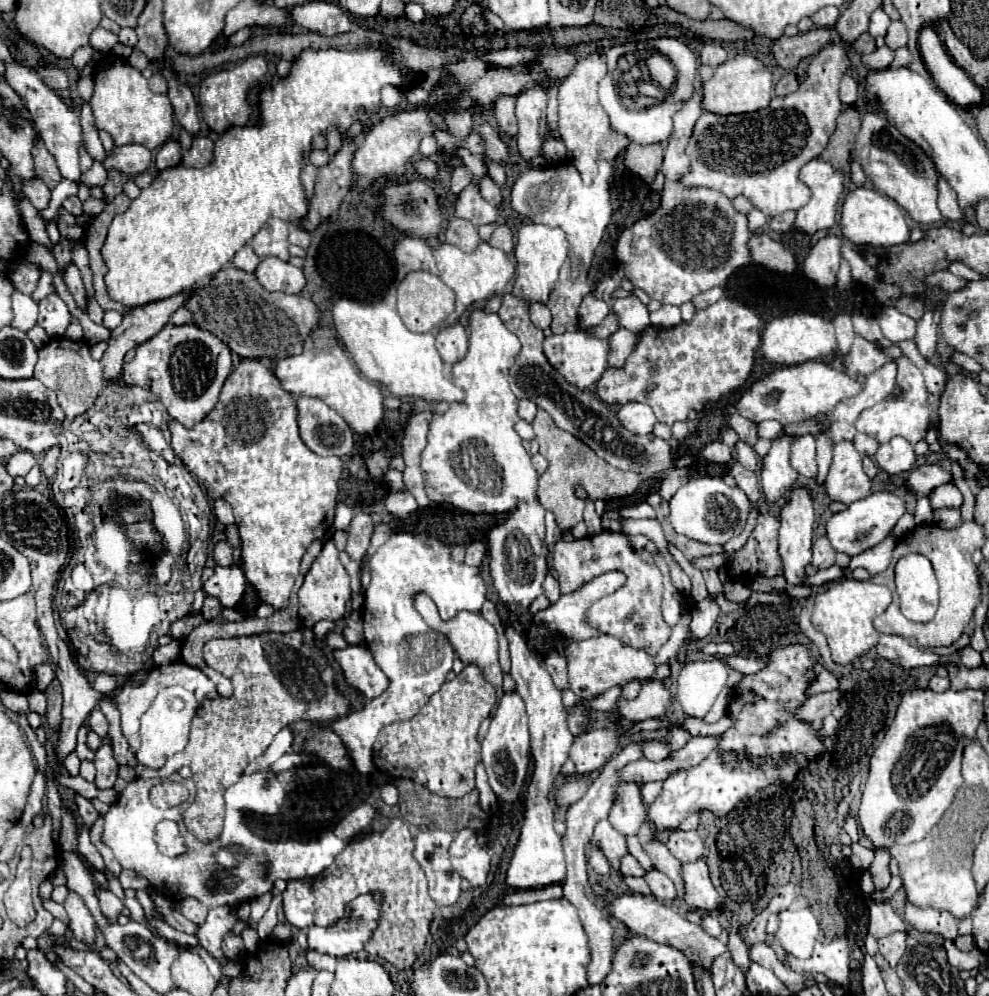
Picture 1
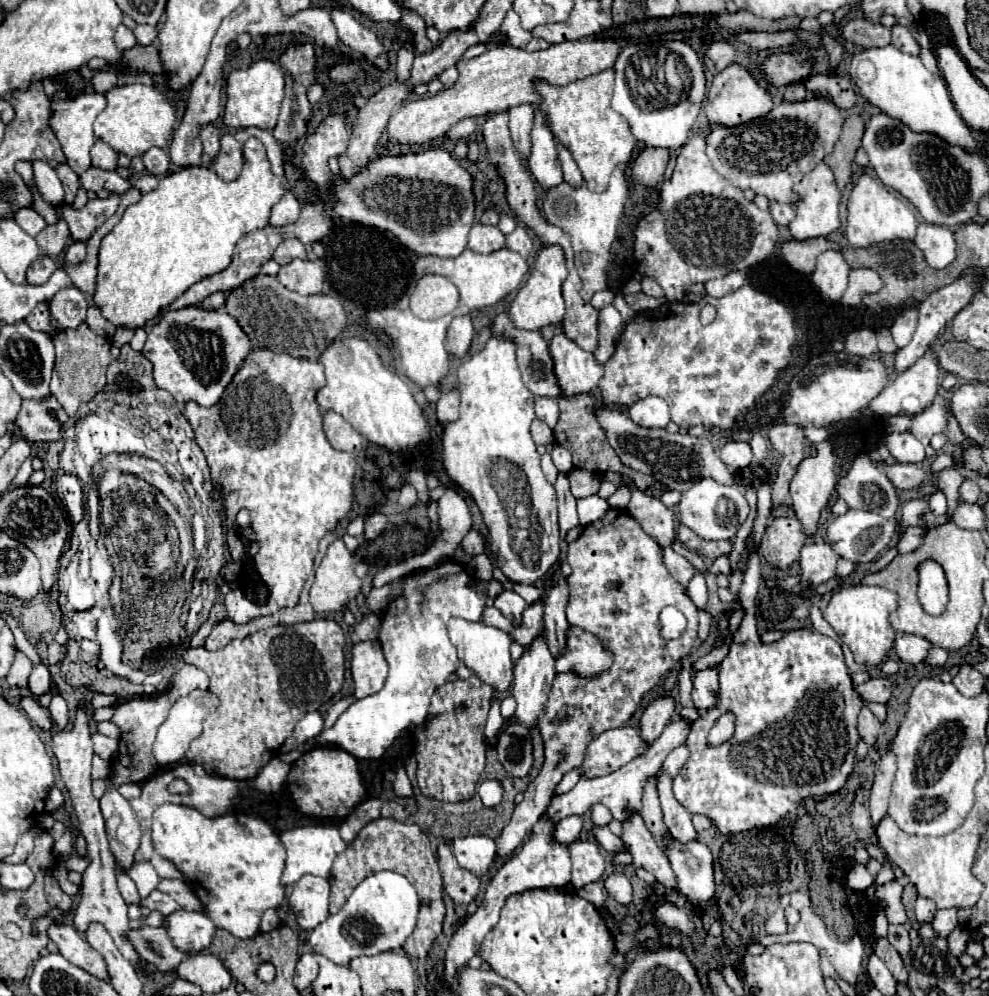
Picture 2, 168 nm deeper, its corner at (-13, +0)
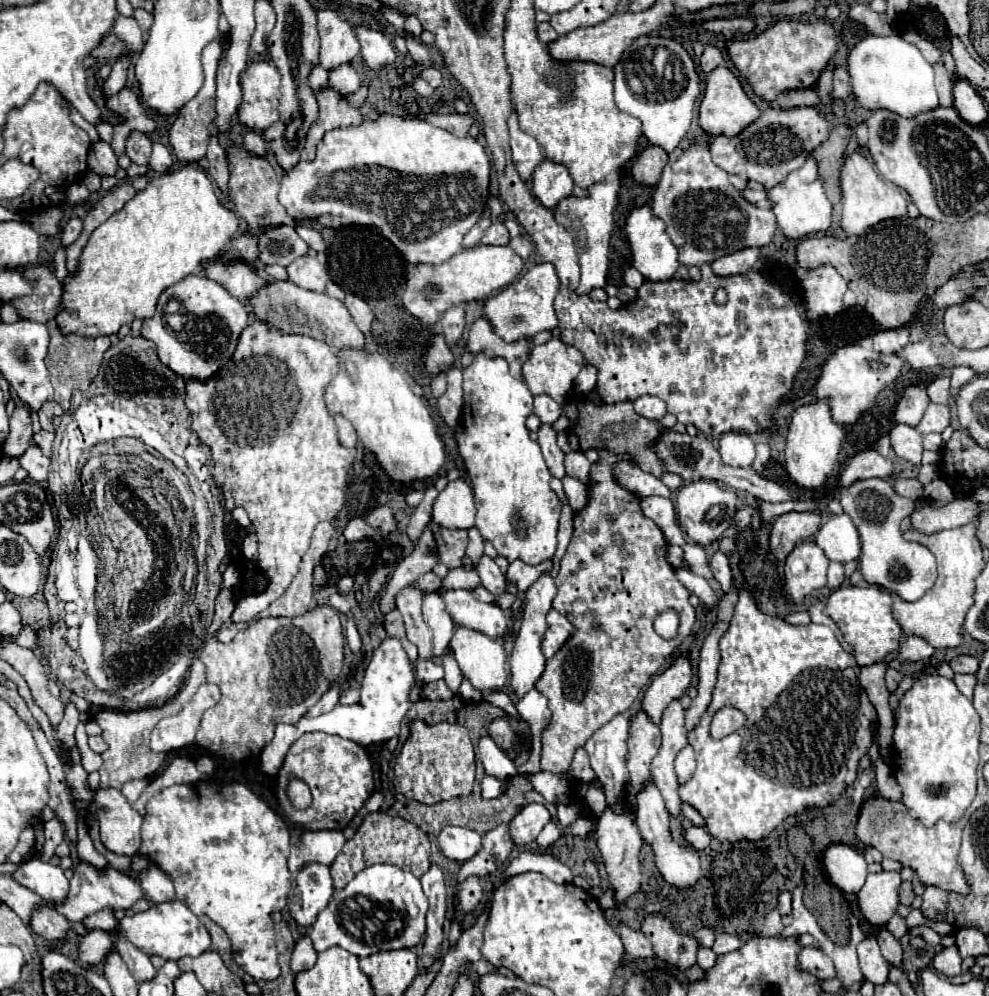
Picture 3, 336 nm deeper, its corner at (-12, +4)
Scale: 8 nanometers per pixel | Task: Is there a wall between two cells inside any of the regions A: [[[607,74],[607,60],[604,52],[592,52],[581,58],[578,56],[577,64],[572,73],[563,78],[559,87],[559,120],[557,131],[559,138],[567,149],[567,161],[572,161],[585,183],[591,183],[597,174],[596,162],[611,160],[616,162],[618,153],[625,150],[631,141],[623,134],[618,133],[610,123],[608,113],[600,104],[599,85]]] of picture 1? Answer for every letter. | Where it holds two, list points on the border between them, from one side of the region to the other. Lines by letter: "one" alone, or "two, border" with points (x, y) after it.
A: one

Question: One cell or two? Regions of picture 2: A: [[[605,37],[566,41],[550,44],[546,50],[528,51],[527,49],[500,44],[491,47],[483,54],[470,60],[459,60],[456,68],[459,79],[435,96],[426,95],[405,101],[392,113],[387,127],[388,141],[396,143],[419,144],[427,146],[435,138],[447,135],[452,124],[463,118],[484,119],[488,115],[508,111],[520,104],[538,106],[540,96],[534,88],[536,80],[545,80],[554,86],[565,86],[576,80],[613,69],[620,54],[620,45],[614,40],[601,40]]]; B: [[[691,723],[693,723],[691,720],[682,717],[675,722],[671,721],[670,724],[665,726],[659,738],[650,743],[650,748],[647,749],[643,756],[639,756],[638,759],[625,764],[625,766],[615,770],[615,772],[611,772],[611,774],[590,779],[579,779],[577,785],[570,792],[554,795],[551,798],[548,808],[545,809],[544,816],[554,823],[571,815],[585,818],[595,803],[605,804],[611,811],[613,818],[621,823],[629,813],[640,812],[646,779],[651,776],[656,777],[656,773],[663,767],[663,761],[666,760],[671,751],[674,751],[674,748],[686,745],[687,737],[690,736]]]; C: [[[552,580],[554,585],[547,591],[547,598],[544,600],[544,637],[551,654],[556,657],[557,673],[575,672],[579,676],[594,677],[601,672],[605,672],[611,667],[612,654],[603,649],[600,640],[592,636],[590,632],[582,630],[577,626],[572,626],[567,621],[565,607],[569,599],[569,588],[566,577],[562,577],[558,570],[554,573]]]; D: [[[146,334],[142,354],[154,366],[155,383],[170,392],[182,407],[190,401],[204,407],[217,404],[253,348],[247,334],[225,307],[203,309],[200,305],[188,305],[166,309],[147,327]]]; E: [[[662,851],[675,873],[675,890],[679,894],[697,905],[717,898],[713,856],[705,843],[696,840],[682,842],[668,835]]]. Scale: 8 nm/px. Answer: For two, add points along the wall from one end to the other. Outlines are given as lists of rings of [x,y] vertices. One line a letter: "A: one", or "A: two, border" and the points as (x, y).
A: one
B: one
C: two, border (569, 624), (565, 632), (563, 650), (556, 657)
D: one
E: one

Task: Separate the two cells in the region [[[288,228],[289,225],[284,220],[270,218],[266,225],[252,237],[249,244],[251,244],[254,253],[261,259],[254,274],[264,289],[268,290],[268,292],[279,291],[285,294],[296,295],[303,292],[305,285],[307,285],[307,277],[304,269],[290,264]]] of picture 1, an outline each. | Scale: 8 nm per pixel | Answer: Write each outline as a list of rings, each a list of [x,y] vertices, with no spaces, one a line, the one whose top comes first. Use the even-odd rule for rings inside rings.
[[[270,218],[266,225],[252,237],[251,244],[254,253],[262,258],[276,257],[282,261],[291,258],[289,250],[289,225],[284,220]]]
[[[276,257],[262,258],[254,271],[256,279],[268,292],[284,292],[285,294],[301,294],[307,277],[304,269],[282,261]]]

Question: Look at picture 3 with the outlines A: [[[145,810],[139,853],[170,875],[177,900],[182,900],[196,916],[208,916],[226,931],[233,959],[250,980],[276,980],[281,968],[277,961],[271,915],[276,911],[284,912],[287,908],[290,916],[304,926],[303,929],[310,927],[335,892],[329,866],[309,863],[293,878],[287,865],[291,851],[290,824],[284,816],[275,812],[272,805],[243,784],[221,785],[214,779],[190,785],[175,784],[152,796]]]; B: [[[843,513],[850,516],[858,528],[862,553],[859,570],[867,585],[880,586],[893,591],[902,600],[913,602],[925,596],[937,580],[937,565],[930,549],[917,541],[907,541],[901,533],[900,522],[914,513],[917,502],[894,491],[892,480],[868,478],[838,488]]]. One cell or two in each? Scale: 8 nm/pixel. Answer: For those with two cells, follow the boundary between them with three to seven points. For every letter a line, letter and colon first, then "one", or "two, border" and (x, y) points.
A: two, border (293, 878), (290, 893), (287, 908)
B: one

